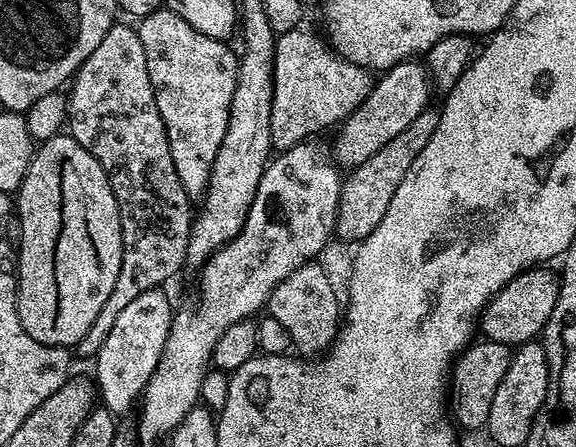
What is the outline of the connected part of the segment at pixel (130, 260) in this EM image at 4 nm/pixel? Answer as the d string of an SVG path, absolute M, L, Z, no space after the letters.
M113 25L107 36L103 36L99 48L95 48L95 52L87 56L87 60L73 75L67 90L67 133L80 146L87 148L87 152L91 152L91 156L95 156L99 164L103 164L107 180L111 184L111 192L115 192L115 200L119 204L123 240L119 276L115 279L115 288L111 288L111 296L107 296L103 308L99 308L95 324L87 328L87 336L83 336L83 340L75 347L76 353L96 356L99 348L103 348L103 340L107 340L107 332L111 332L111 327L125 311L127 304L132 304L137 297L143 296L143 292L164 287L164 282L175 277L181 266L186 265L189 230L193 227L195 213L191 199L183 184L179 184L179 176L175 173L169 137L155 104L151 76L147 76L147 55L143 53L143 43L139 41L137 31L132 25Z

